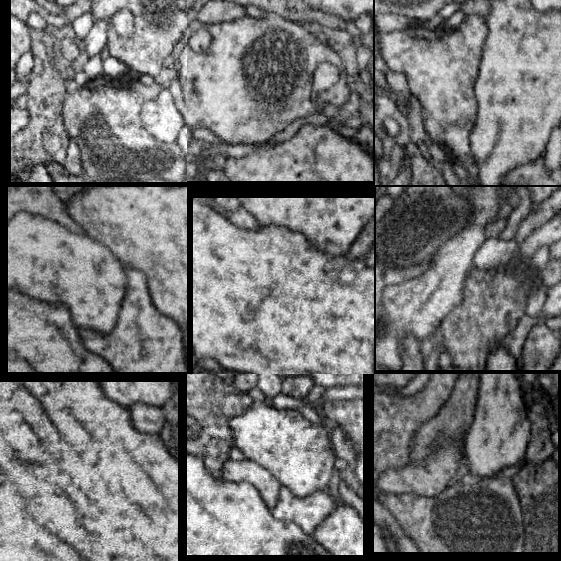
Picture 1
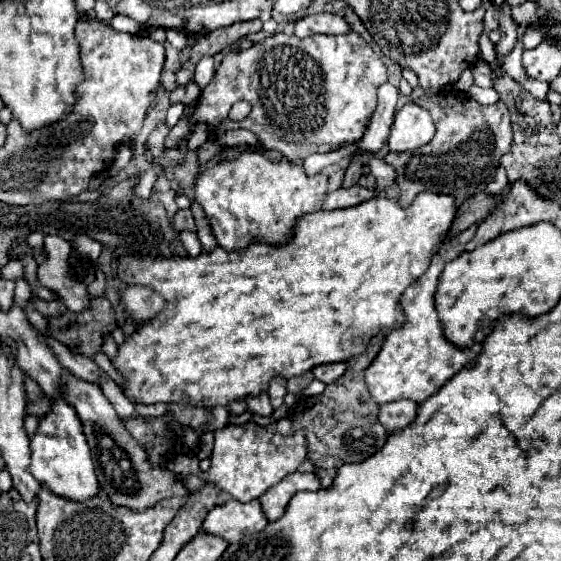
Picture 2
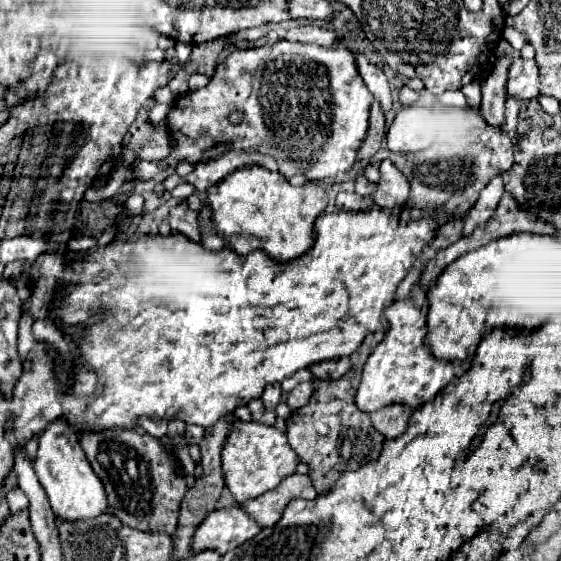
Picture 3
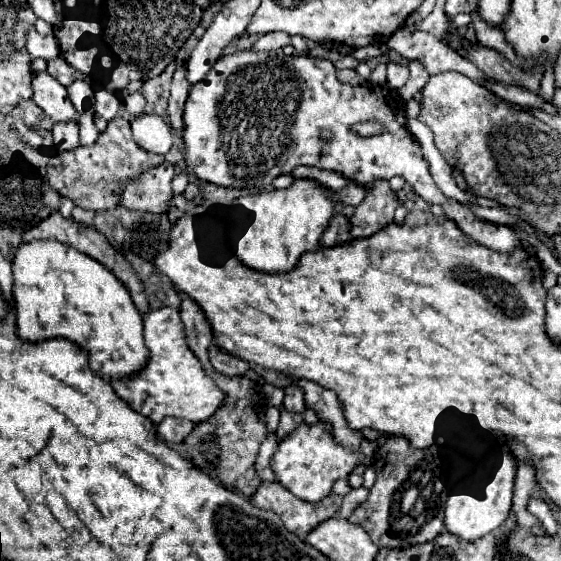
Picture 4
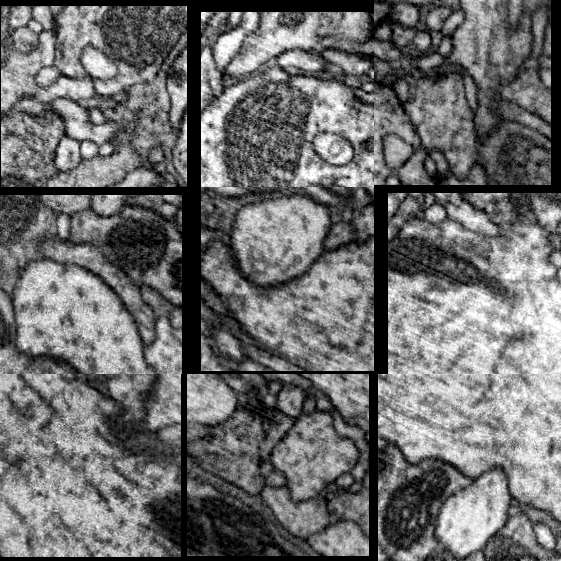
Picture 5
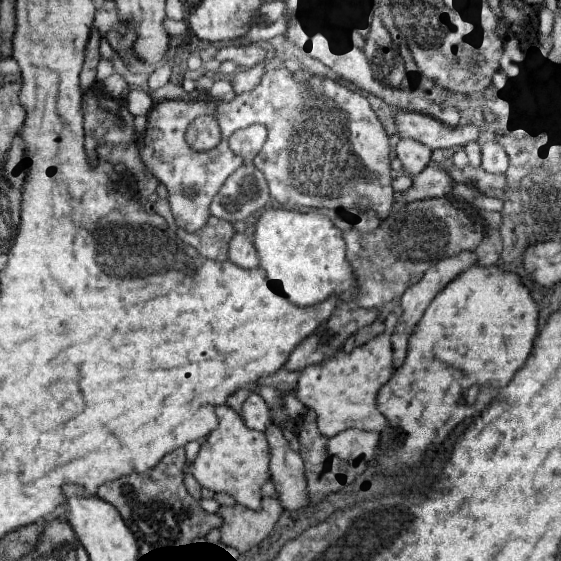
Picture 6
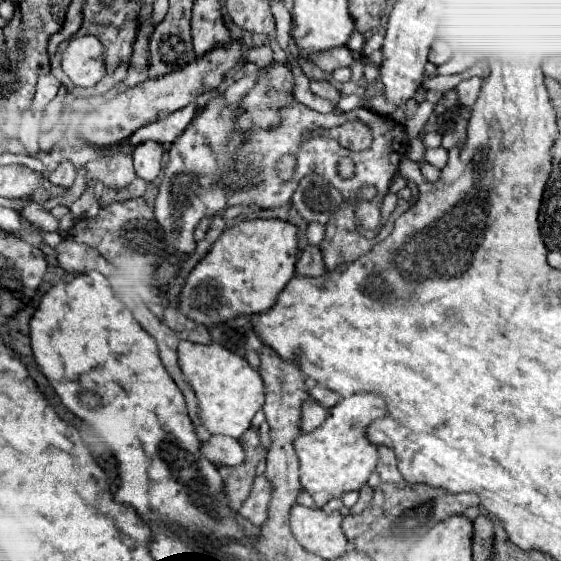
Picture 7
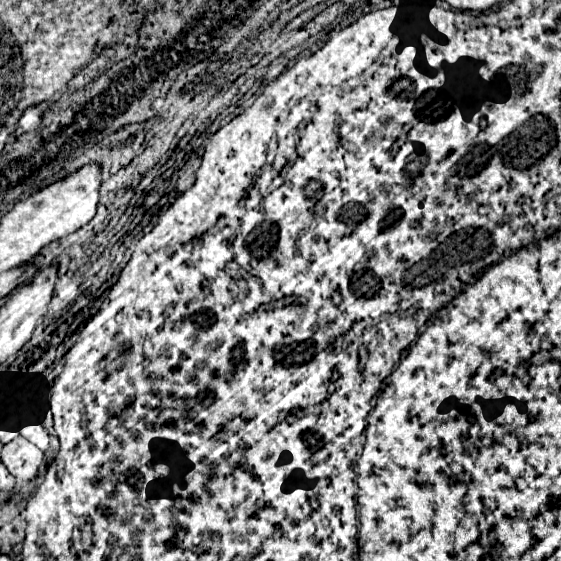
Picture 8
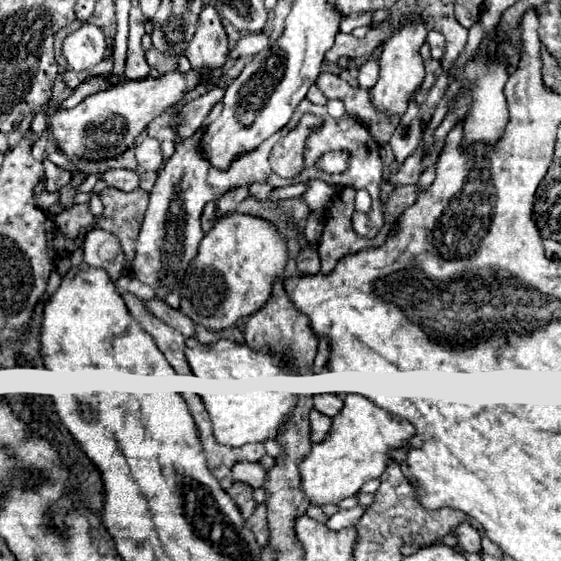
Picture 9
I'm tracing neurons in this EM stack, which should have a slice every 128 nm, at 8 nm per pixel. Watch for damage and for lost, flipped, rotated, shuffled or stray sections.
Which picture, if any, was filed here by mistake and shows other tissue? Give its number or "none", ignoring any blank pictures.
8

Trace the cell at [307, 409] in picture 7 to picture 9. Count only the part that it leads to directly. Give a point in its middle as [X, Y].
[320, 424]

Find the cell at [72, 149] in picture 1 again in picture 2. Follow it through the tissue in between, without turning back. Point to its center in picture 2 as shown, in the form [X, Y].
[500, 181]

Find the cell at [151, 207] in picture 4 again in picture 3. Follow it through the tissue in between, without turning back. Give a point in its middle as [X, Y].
[392, 193]

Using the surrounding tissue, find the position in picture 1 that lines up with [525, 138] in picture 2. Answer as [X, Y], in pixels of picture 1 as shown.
[45, 132]

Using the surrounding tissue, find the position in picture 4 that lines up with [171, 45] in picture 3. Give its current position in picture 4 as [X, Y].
[389, 45]

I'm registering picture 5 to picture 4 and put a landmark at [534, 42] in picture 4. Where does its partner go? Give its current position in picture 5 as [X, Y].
[524, 39]

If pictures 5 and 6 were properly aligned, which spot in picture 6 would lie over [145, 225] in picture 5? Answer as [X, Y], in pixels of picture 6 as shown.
[410, 218]

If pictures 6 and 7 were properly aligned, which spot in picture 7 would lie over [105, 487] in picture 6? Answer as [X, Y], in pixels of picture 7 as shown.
[455, 487]

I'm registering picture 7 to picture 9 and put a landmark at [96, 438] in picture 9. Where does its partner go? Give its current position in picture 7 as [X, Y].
[96, 426]

